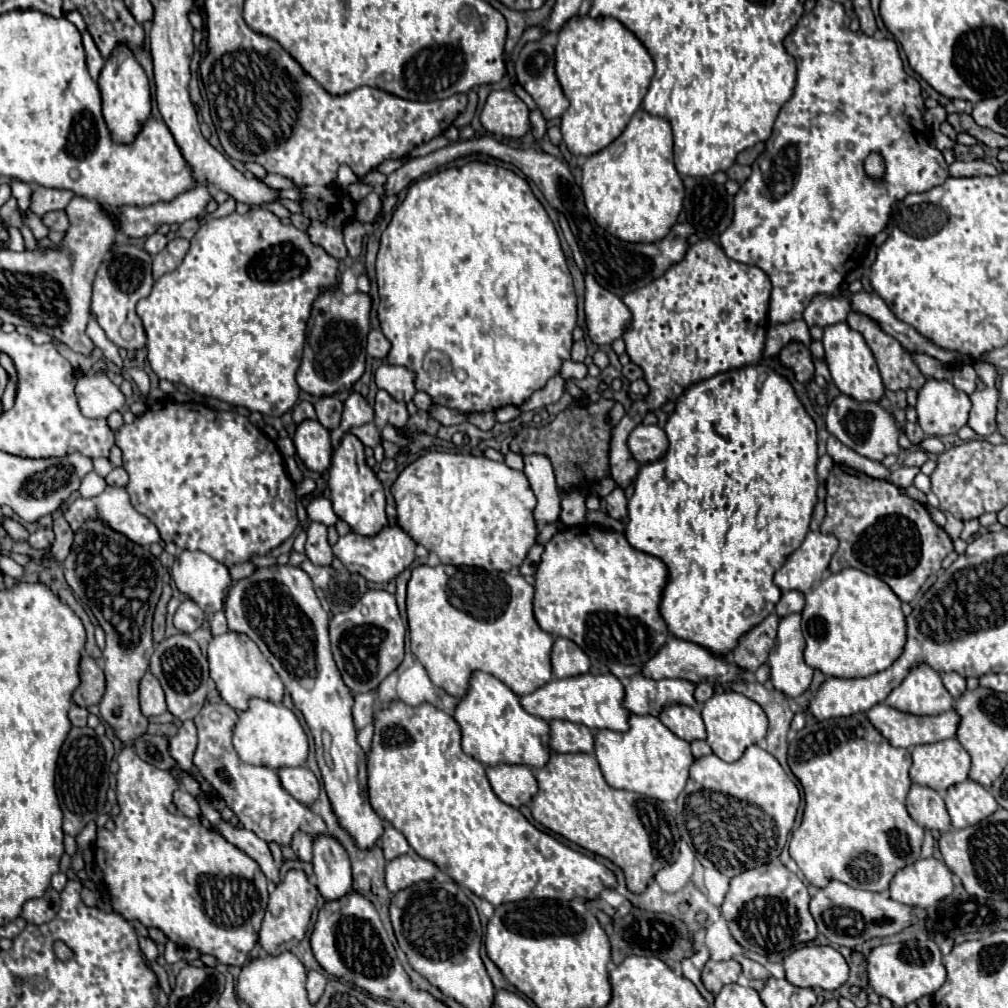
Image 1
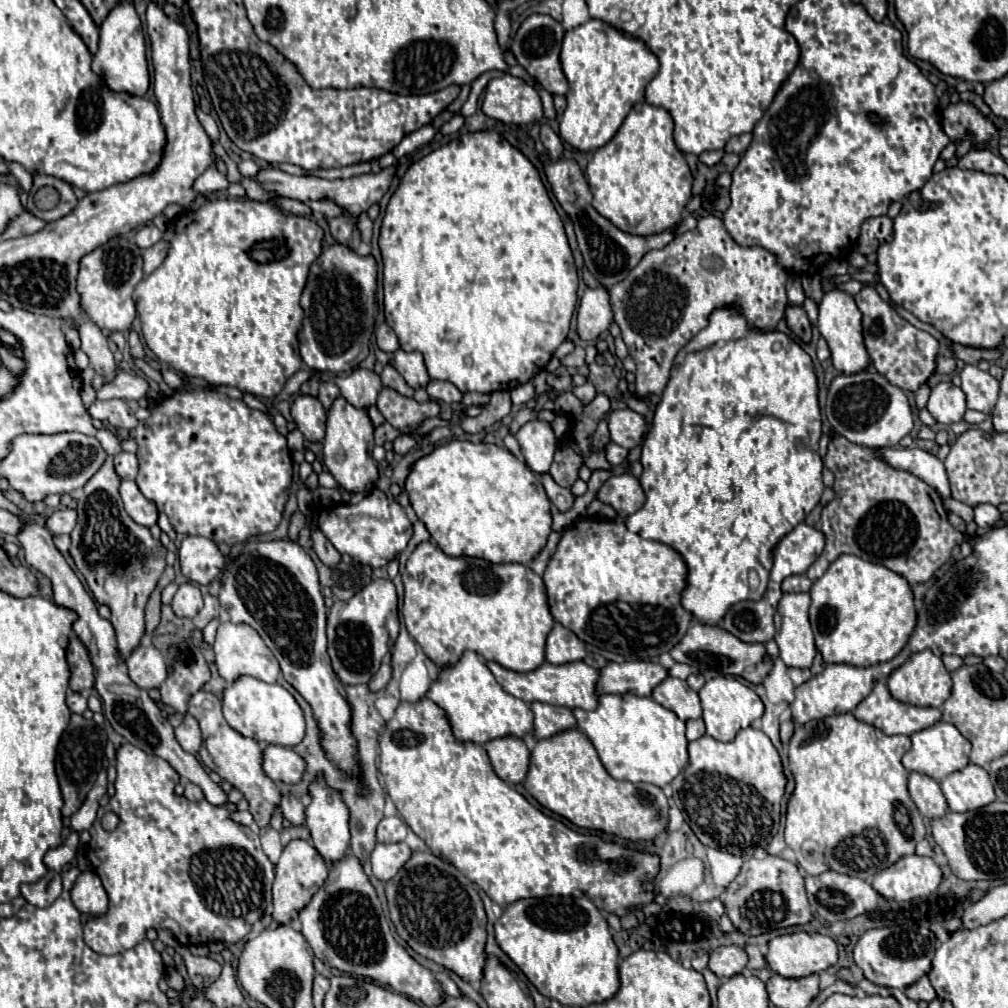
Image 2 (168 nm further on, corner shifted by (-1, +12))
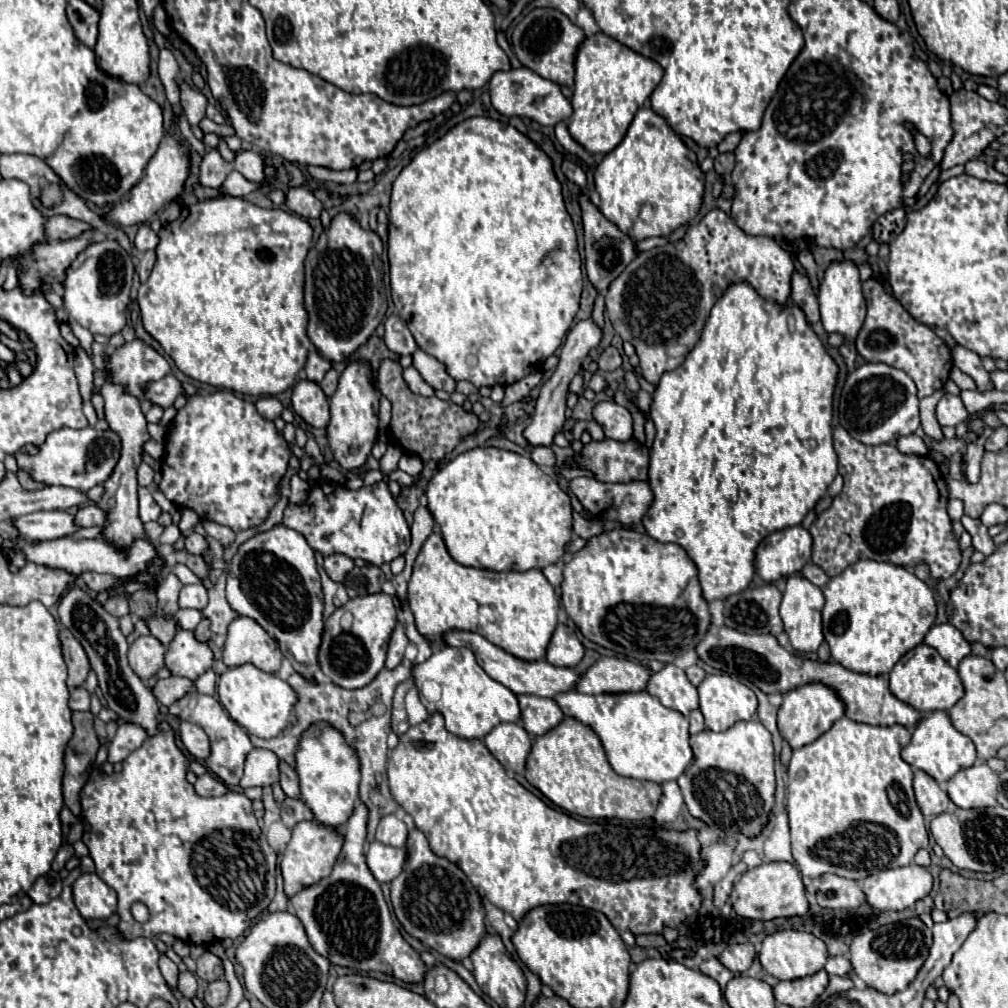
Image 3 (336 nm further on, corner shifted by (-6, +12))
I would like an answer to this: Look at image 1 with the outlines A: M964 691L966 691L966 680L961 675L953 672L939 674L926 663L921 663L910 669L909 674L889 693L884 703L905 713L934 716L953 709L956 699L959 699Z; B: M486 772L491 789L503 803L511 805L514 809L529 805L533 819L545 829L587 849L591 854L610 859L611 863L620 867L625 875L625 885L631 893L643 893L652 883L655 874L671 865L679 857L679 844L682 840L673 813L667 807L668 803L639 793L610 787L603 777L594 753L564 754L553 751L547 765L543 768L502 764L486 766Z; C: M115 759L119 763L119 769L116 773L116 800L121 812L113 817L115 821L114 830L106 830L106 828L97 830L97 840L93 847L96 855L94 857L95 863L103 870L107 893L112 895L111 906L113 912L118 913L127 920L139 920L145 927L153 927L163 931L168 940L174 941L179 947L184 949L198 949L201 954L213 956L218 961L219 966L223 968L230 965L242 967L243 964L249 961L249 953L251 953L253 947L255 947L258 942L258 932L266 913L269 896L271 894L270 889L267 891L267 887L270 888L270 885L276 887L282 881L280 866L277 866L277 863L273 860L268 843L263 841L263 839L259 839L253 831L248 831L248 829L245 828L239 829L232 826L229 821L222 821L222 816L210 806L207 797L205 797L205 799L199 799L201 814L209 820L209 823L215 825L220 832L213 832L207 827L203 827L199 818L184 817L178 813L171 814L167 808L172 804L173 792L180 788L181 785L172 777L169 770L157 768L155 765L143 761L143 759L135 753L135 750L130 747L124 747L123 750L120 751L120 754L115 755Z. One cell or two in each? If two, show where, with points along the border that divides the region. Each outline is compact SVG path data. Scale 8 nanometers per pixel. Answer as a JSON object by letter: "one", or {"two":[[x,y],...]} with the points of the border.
{"A":{"two":[[941,674],[941,682],[944,688],[955,699]]},"B":{"two":[[532,768],[531,770],[536,779],[538,789],[529,804]]},"C":{"two":[[219,833],[242,850],[258,866],[269,885]]}}

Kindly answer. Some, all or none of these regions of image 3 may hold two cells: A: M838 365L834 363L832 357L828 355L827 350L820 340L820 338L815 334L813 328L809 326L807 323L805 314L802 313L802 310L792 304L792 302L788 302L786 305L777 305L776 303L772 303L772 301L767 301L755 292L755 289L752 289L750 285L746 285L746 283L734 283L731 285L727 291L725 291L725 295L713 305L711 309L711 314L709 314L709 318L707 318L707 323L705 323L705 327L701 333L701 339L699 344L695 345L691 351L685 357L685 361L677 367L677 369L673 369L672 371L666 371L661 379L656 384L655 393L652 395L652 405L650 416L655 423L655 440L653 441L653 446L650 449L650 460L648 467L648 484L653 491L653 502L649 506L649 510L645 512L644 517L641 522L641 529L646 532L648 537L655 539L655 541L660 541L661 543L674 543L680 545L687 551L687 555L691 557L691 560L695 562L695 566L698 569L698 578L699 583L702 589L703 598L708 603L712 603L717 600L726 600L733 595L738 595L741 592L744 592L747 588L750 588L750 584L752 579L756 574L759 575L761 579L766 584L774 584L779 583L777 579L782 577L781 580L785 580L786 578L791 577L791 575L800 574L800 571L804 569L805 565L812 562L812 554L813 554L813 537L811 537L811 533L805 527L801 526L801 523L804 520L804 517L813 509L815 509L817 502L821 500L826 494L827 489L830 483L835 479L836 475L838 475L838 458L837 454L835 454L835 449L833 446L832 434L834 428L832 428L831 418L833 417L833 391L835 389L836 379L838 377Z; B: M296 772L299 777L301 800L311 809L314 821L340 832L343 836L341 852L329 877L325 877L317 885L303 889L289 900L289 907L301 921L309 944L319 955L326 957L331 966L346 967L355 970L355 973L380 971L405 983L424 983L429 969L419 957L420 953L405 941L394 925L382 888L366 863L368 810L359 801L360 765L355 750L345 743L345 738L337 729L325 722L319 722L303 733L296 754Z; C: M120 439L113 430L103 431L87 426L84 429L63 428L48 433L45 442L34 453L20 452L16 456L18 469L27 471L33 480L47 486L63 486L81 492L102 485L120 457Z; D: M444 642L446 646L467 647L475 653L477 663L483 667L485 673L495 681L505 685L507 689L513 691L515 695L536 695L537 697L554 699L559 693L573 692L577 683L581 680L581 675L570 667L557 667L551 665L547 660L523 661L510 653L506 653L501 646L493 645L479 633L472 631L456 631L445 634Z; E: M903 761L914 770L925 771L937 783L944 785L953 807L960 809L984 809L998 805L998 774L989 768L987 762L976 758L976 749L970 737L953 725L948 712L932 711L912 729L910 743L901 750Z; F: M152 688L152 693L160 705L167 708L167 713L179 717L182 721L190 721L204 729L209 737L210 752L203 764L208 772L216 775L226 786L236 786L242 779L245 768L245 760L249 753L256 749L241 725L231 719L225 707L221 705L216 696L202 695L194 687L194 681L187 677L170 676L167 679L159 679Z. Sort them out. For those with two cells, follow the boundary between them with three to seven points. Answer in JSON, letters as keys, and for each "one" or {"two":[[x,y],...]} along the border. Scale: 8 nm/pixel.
{"A":{"two":[[800,524],[787,526],[771,532],[756,547],[753,562],[756,573]]},"B":{"two":[[358,800],[348,817],[341,833]]},"C":"one","D":"one","E":{"two":[[977,760],[970,766],[959,770],[944,785]]},"F":{"two":[[194,689],[189,690],[167,708]]}}

